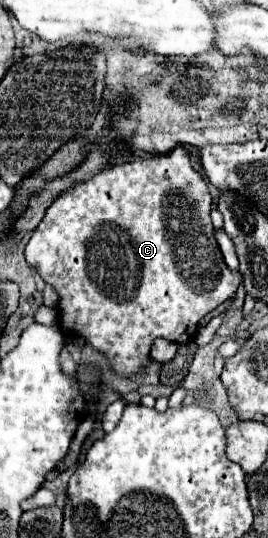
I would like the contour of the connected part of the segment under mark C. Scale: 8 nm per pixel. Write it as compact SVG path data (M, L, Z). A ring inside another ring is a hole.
M177 146L175 150L171 150L169 154L161 154L161 156L151 156L151 158L137 158L133 162L121 164L121 166L113 166L109 170L101 170L99 174L95 174L93 178L79 182L73 190L61 194L45 212L45 218L41 220L41 224L35 228L31 240L25 246L25 260L29 266L33 266L41 278L51 284L57 294L59 294L59 318L61 318L61 326L65 330L75 330L77 334L81 334L93 348L101 350L107 354L107 358L113 364L113 370L117 374L123 376L131 376L137 374L149 360L149 350L155 338L165 338L177 344L183 342L191 342L197 334L197 324L199 320L209 314L211 310L215 310L219 304L223 304L225 300L233 298L237 286L241 284L243 276L239 272L231 272L223 260L223 254L217 246L215 240L215 230L211 224L211 194L207 188L205 178L191 166L189 162L189 150L185 146Z

